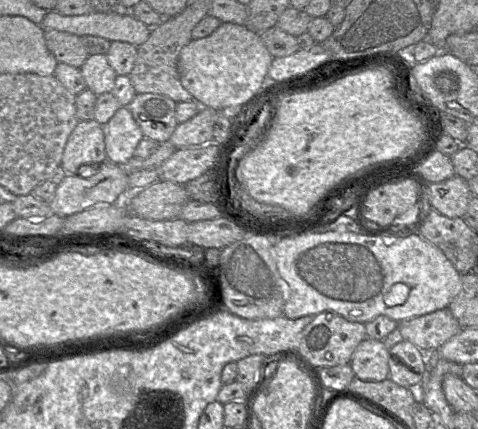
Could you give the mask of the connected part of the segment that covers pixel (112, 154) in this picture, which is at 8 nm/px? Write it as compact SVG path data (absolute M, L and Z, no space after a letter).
M120 107L113 117L103 126L107 160L124 165L144 137L140 127L127 107Z

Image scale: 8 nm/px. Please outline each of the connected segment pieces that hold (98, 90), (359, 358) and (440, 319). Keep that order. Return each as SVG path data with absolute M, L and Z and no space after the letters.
M106 54L90 55L80 71L86 81L87 89L96 96L114 89L118 75L109 64Z
M366 337L354 351L350 365L363 381L383 381L389 378L388 359L389 349L383 341Z
M448 308L398 323L403 339L422 351L438 350L460 329L458 321Z

